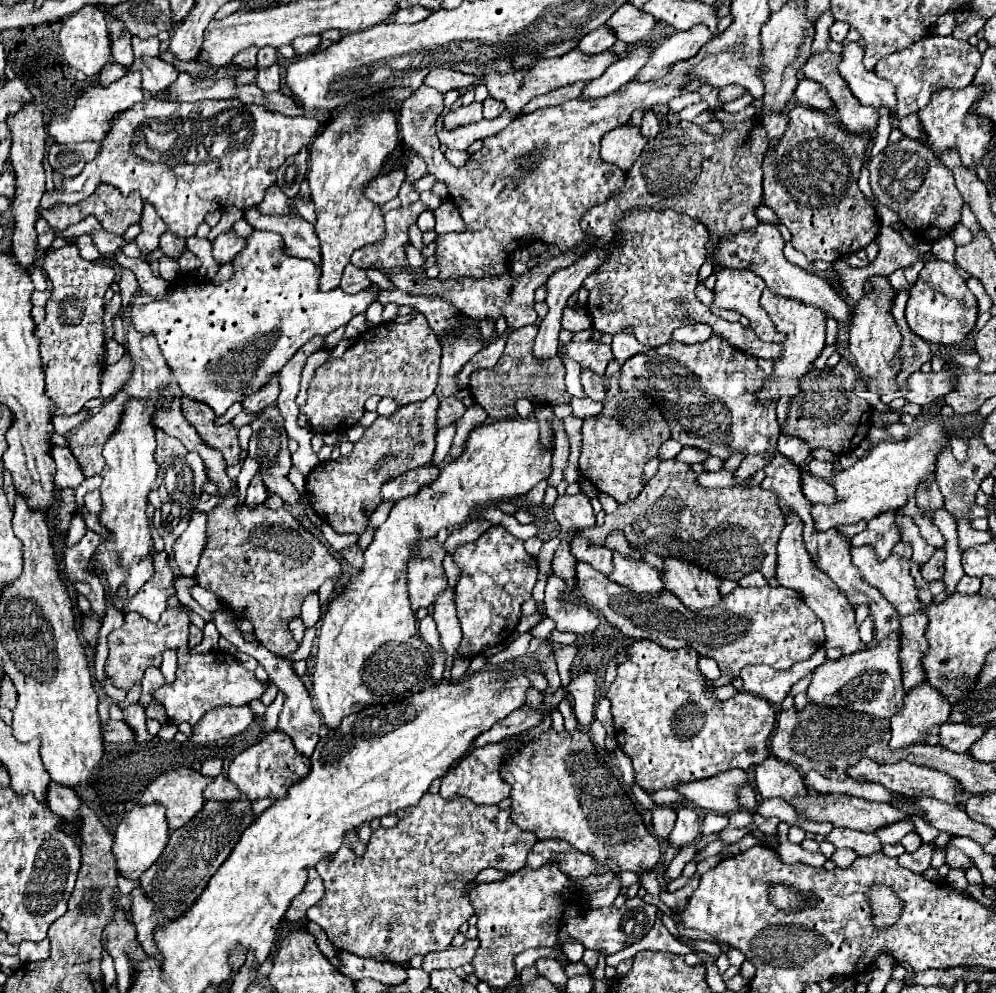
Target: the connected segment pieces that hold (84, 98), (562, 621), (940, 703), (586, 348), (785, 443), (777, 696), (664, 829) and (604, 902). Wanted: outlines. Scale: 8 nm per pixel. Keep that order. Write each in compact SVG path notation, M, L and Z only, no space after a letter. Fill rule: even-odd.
M128 72L120 80L112 82L108 88L102 88L98 84L88 84L84 92L80 92L70 108L70 116L60 116L58 120L52 120L48 124L48 134L54 142L60 144L70 144L70 142L100 142L102 136L106 134L110 116L116 112L122 112L130 108L132 104L142 100L142 86L140 86L140 72Z
M550 574L546 582L546 616L550 616L556 622L556 630L560 632L592 632L600 624L598 612L586 608L584 604L568 604L560 606L558 598L564 590L564 580ZM556 580L560 580L560 586L556 588ZM558 592L558 594L556 594Z
M926 682L916 686L906 694L902 712L890 720L890 750L902 750L910 744L924 742L928 734L938 732L948 716L950 704L946 704L938 690L930 688Z
M568 342L562 344L562 356L572 358L582 368L590 368L598 376L604 376L604 370L612 360L612 350L604 342Z
M780 434L778 438L778 452L794 460L794 464L798 466L804 464L810 456L810 448L806 448L806 444L798 436L786 436L786 434Z
M814 652L814 656L810 656L806 662L798 662L788 670L774 670L770 666L746 666L740 672L740 678L744 680L746 692L764 698L770 704L780 704L788 696L790 688L824 660L826 658L822 652Z
M656 806L652 810L652 824L658 838L666 840L674 828L674 822L676 822L676 810L672 806Z
M614 880L608 888L590 894L590 908L602 908L602 906L610 906L614 902L614 898L620 892L620 882Z

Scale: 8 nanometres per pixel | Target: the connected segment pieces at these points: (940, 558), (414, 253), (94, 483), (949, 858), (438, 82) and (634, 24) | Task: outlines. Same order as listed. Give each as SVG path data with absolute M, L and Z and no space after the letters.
M936 550L932 558L926 564L922 564L922 576L926 582L932 582L944 576L944 550Z
M412 244L406 245L405 251L411 267L421 268L425 265L426 260L422 257L420 250L416 249Z
M97 474L92 477L86 478L82 482L82 484L80 484L80 486L75 491L75 500L78 510L80 510L84 504L83 500L85 494L99 488L101 483L102 483L102 477L100 474Z
M950 846L950 848L948 848L948 854L946 854L946 864L948 864L950 868L960 868L960 870L964 870L964 868L972 866L974 862L972 862L966 854L962 854L958 848Z
M432 68L430 74L424 78L424 84L430 88L436 88L438 92L448 92L452 88L466 88L476 82L476 76L462 74L456 70L446 70L446 68Z
M622 4L606 24L616 32L618 40L634 44L638 40L648 38L654 32L658 20L654 20L654 16L638 10L632 4Z

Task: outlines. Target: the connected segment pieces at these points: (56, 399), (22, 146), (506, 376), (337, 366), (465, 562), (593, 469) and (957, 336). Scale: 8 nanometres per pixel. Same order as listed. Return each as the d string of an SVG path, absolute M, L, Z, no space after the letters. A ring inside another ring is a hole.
M60 248L48 252L44 258L42 270L50 278L52 296L46 302L46 318L36 326L36 334L40 336L40 354L42 354L42 368L46 374L46 394L52 398L58 416L78 414L84 404L92 398L100 398L100 374L104 370L104 302L100 296L110 288L116 270L110 264L86 262L80 258L78 248Z
M22 108L20 112L8 116L6 120L10 134L12 134L12 150L10 150L10 164L16 174L16 192L12 198L12 218L14 218L14 234L12 234L12 256L22 268L30 268L36 260L36 220L40 218L38 206L46 192L46 172L42 166L46 154L46 126L42 120L42 112L34 108Z
M536 324L512 330L498 364L490 370L478 370L470 376L470 388L474 388L474 394L478 394L478 404L482 404L482 408L488 412L492 420L508 420L516 416L518 398L544 402L550 406L570 404L572 396L566 392L564 386L564 362L560 358L554 358L550 360L550 364L538 364L532 356L532 342L536 332Z
M416 314L406 324L382 322L360 334L342 358L322 364L310 380L308 400L300 408L308 416L312 430L318 434L338 432L352 428L364 414L364 402L370 396L388 396L406 406L426 400L434 394L442 346L436 334L428 328L426 316Z
M490 526L476 542L458 546L454 552L454 562L462 570L462 576L454 588L456 612L462 626L462 642L458 654L462 658L474 658L484 654L484 650L506 642L516 632L516 624L520 620L520 604L532 598L532 588L538 580L538 564L536 558L524 550L524 542L508 534L502 526Z
M618 374L608 380L604 410L596 418L586 418L582 426L582 450L580 450L580 474L596 490L616 498L620 504L638 496L644 488L642 468L658 454L664 440L670 438L670 428L662 424L660 412L652 400L624 400L618 386Z
M928 256L918 282L910 288L910 300L906 306L906 322L922 340L936 342L936 344L960 344L966 334L974 328L976 316L978 316L978 304L974 294L966 288L966 282L960 284L962 288L952 288L954 280L960 280L960 276L954 272L954 268L948 262L938 260L936 256ZM940 272L944 272L944 284L940 284Z

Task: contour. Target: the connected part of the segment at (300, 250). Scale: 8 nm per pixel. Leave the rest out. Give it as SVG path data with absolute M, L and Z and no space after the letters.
M256 208L244 210L244 218L254 230L272 230L286 240L286 248L292 256L310 258L314 264L320 264L318 256L318 236L314 236L314 226L304 218L296 216L262 216Z

